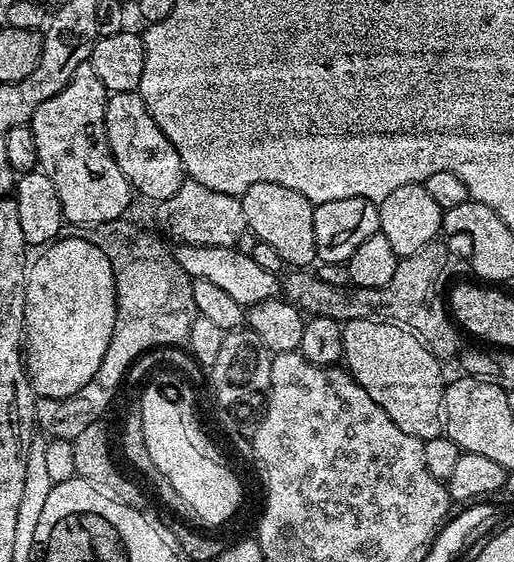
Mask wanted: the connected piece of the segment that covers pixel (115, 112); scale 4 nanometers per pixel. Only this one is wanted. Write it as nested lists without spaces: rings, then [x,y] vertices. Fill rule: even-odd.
[[[139,90],[113,91],[109,94],[104,132],[110,153],[114,161],[118,161],[118,169],[122,169],[126,181],[137,196],[145,195],[151,201],[169,199],[186,182],[178,149],[170,145],[170,137],[166,137],[166,133],[158,129],[154,117],[150,117],[150,109],[146,109],[146,101],[142,101]]]

